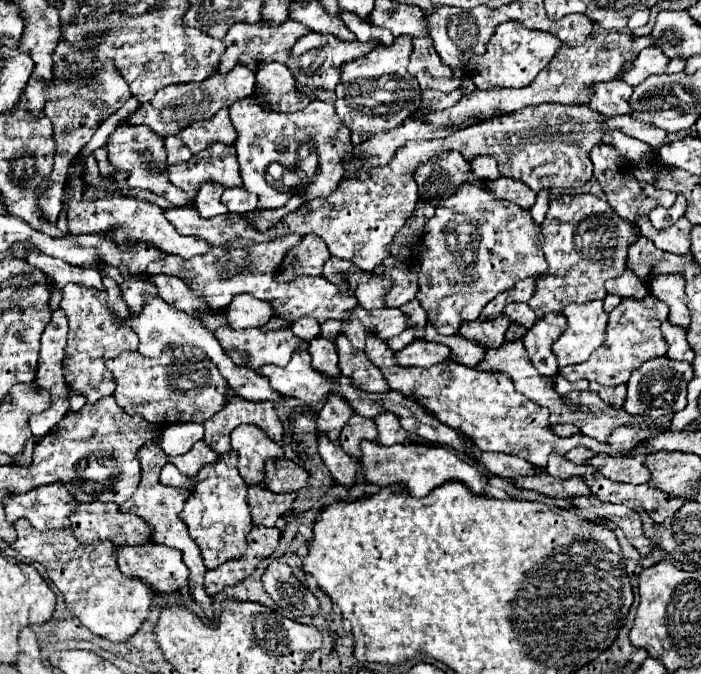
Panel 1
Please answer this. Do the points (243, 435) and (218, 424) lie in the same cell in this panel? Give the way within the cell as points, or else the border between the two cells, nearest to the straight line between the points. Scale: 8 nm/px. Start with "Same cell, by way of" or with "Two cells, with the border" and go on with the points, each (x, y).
Two cells, with the border (232, 450), (230, 446), (231, 433), (242, 424), (256, 425), (259, 429), (265, 430), (265, 433), (282, 448)

